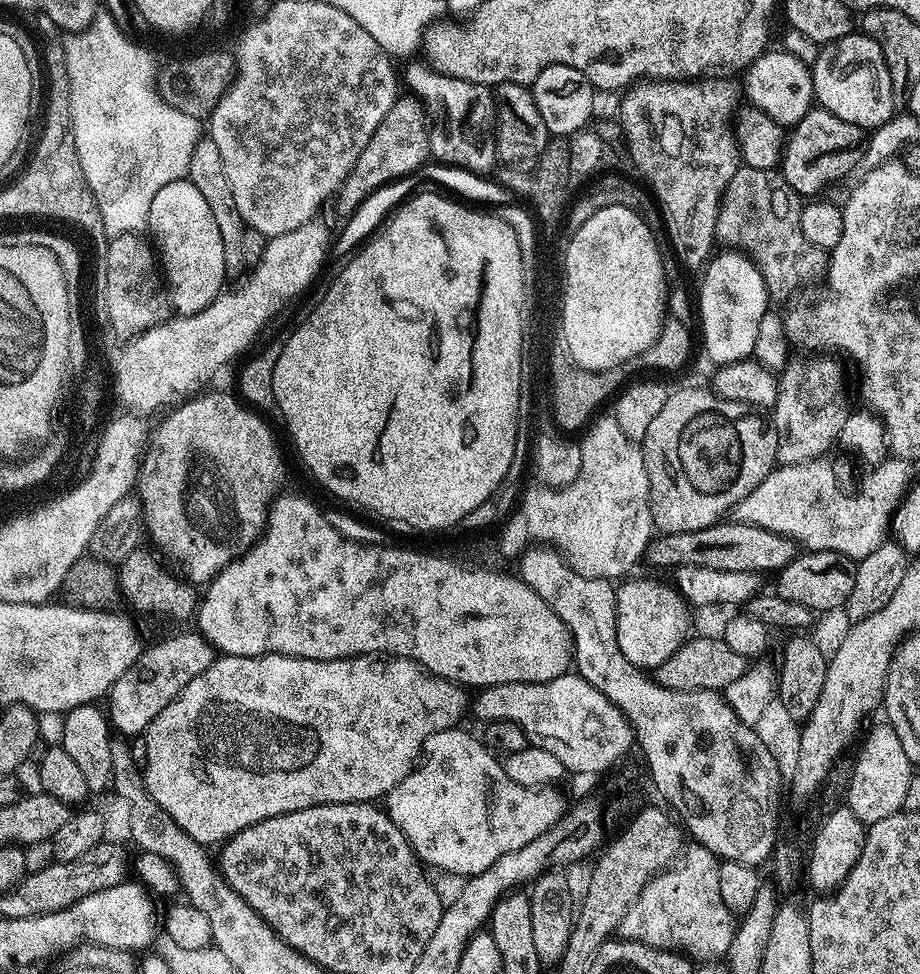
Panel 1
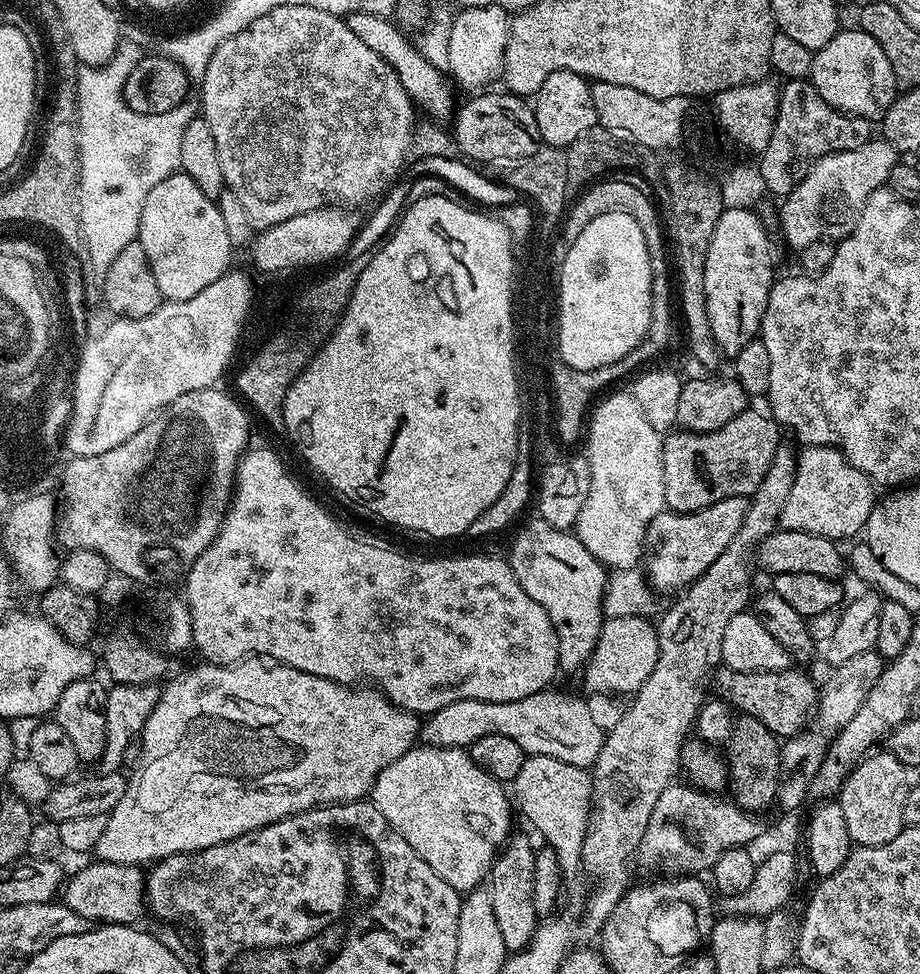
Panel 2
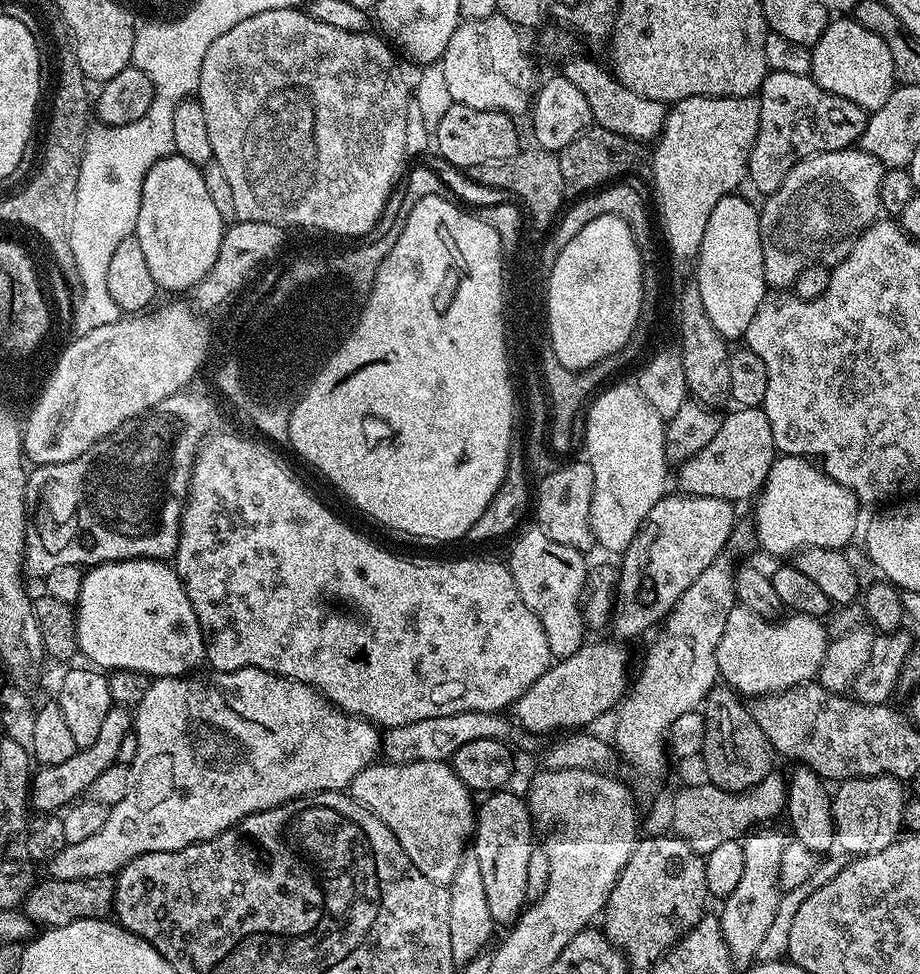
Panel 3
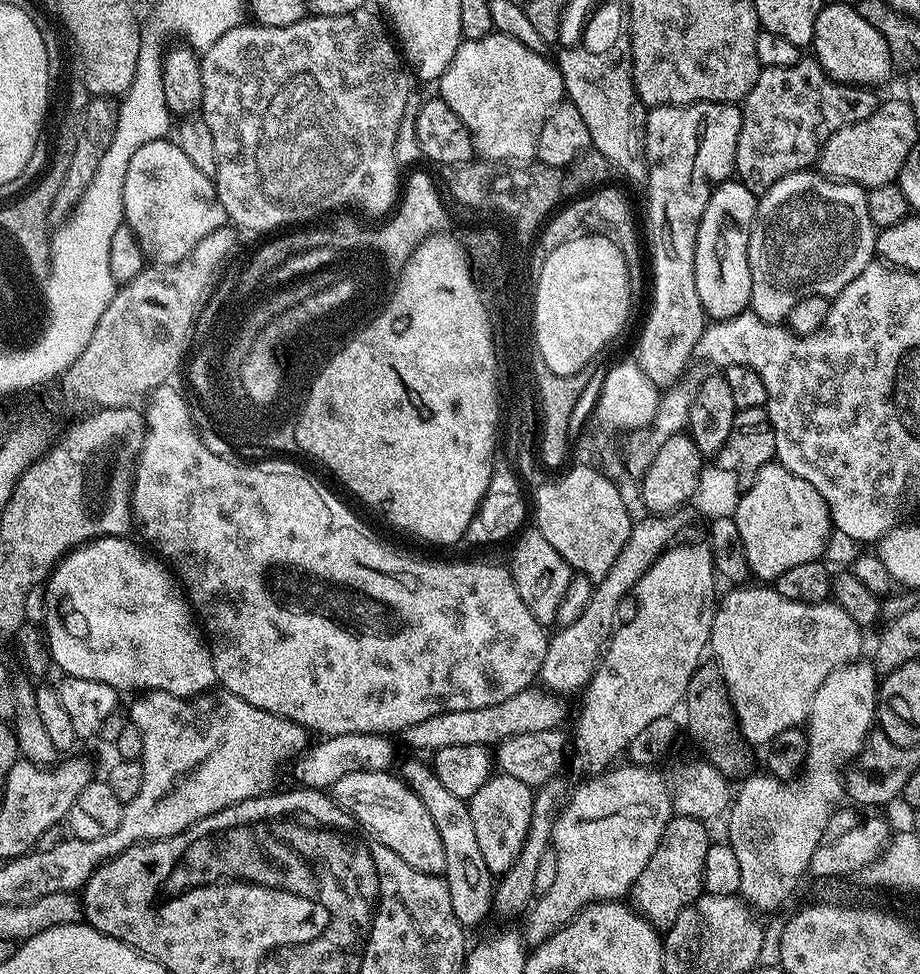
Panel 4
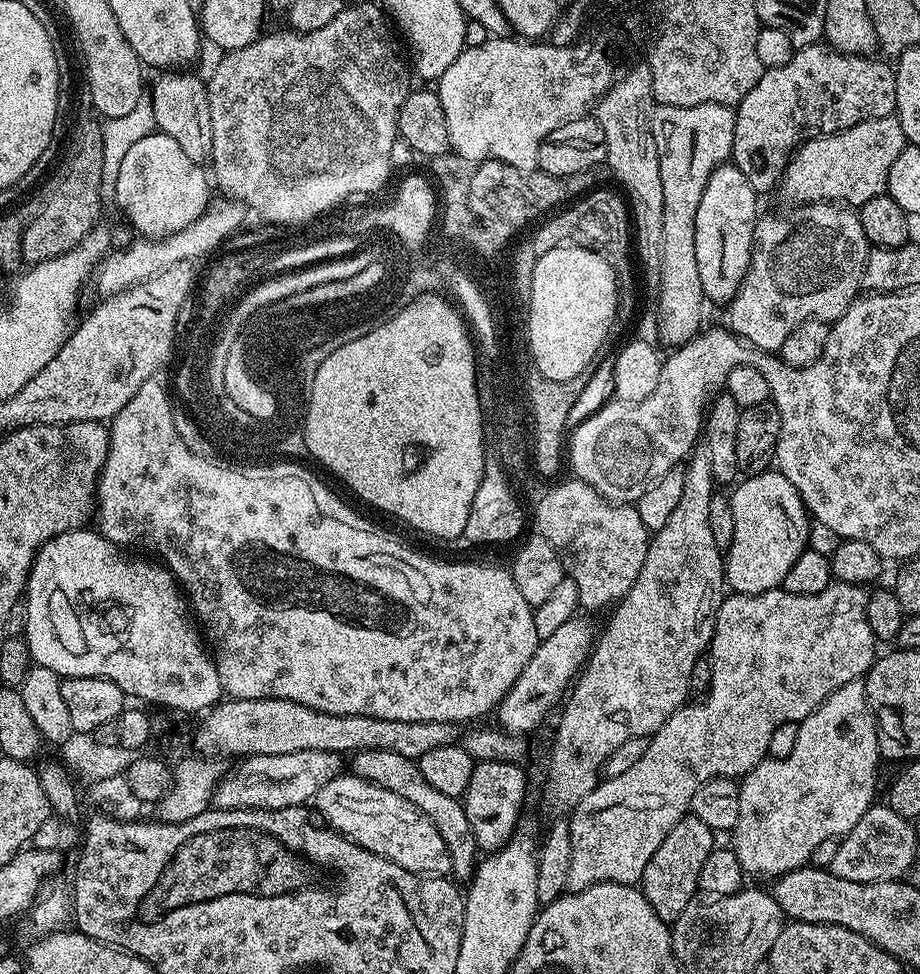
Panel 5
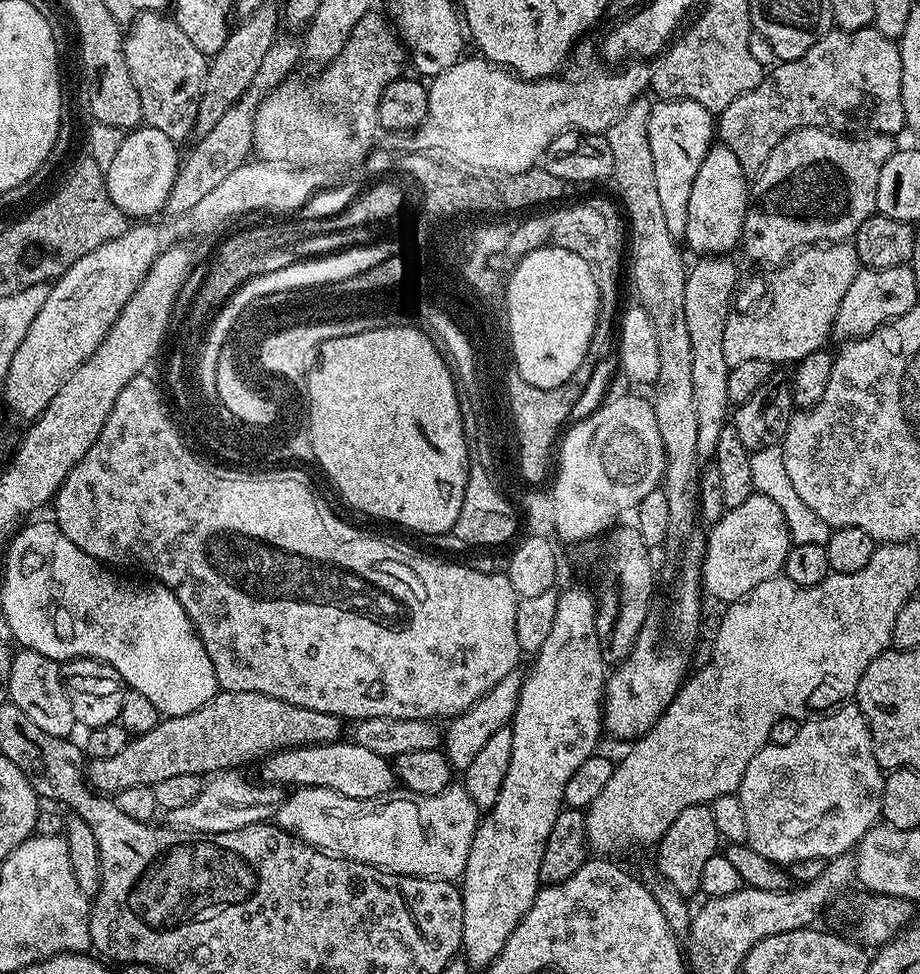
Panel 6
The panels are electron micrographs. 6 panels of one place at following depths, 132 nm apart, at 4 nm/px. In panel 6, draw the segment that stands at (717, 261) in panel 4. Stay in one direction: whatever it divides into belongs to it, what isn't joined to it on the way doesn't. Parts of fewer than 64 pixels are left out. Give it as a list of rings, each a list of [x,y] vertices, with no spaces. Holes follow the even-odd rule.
[[[713,143],[698,170],[698,178],[694,178],[694,186],[690,189],[683,243],[688,243],[700,256],[731,253],[731,248],[741,243],[749,199],[750,180],[744,175],[742,166],[738,166],[738,158],[734,158],[734,153],[725,144]]]

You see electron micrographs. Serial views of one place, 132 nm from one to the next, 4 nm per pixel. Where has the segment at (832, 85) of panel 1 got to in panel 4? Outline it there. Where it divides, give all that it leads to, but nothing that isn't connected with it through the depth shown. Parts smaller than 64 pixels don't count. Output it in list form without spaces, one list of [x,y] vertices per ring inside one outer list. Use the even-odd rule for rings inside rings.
[[[825,3],[820,9],[818,18],[814,22],[814,38],[810,45],[811,55],[822,66],[822,70],[831,80],[837,80],[839,84],[854,84],[858,88],[875,89],[875,84],[884,84],[891,76],[894,76],[892,59],[890,58],[890,46],[886,46],[886,38],[858,14],[858,10],[851,3],[832,4]]]

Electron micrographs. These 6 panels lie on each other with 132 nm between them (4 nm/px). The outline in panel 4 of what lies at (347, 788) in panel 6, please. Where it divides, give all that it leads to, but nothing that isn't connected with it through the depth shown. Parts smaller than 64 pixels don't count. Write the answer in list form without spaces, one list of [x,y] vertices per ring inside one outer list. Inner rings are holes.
[[[408,760],[398,769],[398,775],[405,784],[416,789],[422,804],[430,810],[430,818],[434,818],[434,826],[438,826],[438,838],[442,838],[442,850],[446,854],[442,878],[450,890],[450,906],[454,906],[454,918],[458,918],[465,929],[472,930],[492,912],[494,877],[490,870],[486,870],[482,850],[478,850],[478,837],[474,831],[474,818],[470,818],[468,800],[446,790],[431,763]]]

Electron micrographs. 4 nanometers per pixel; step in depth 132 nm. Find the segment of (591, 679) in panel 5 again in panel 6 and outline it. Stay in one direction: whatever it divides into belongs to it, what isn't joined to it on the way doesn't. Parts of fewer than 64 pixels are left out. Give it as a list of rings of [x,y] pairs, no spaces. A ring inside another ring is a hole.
[[[731,255],[700,256],[697,264],[686,272],[686,327],[690,329],[691,365],[690,375],[694,378],[694,415],[698,420],[697,457],[711,461],[716,454],[718,434],[726,426],[730,416],[730,405],[726,394],[728,363],[722,350],[726,334],[726,322],[733,311],[733,295],[738,266]],[[695,538],[687,541],[688,549],[684,552],[684,561],[680,564],[680,577],[672,588],[672,605],[668,608],[668,625],[663,628],[654,622],[644,623],[630,654],[607,673],[604,686],[604,703],[602,705],[602,728],[616,740],[635,742],[646,735],[658,722],[658,718],[670,706],[670,702],[680,693],[680,685],[684,683],[690,672],[690,653],[698,640],[696,631],[700,628],[700,596],[702,597],[702,581],[700,565],[704,559],[704,544]]]

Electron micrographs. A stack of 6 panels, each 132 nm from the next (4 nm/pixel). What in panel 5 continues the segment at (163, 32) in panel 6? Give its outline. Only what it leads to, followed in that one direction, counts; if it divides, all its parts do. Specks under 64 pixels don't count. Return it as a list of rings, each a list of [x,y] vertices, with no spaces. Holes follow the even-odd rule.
[[[164,70],[150,84],[150,99],[157,129],[166,133],[195,164],[203,165],[212,155],[214,130],[210,130],[208,85],[203,79],[191,76],[188,70]]]

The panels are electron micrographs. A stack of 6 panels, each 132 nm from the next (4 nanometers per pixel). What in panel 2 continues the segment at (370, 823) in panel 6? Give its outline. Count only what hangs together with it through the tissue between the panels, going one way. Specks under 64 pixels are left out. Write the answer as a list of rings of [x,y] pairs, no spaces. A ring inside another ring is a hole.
[[[413,746],[409,752],[402,754],[402,758],[390,762],[390,766],[378,774],[372,783],[370,803],[394,830],[398,830],[398,834],[402,834],[402,838],[406,838],[410,846],[414,846],[414,850],[426,862],[426,866],[438,874],[438,878],[450,882],[456,892],[467,894],[481,887],[482,881],[492,870],[496,853],[504,847],[513,831],[514,804],[506,788],[504,793],[504,788],[501,781],[477,766],[463,748]]]

